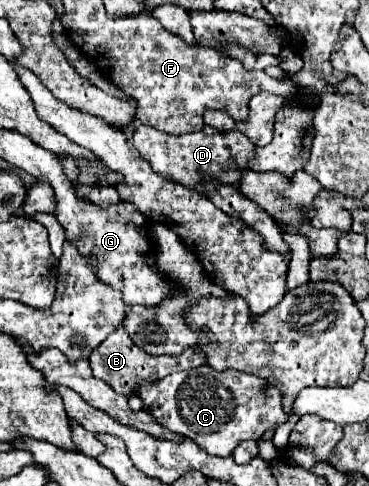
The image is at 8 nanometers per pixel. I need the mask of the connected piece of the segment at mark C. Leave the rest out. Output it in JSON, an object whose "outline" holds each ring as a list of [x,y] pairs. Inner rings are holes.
{"outline":[[[201,366],[197,370],[173,372],[153,384],[141,384],[137,394],[145,410],[159,424],[191,438],[203,450],[217,456],[231,456],[239,442],[251,438],[259,440],[269,428],[287,422],[287,414],[281,406],[281,392],[257,376],[237,370],[217,372],[211,366]]]}

